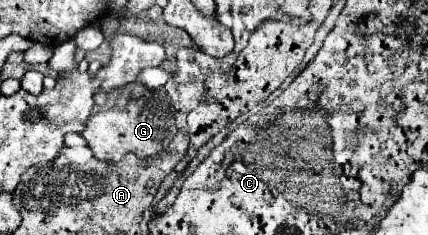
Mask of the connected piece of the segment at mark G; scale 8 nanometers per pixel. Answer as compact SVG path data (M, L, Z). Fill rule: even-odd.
M152 92L148 98L142 96L138 100L130 100L128 108L122 112L118 108L110 108L90 116L82 136L98 160L118 162L128 152L136 154L138 158L150 158L160 154L176 136L174 108L164 92Z

